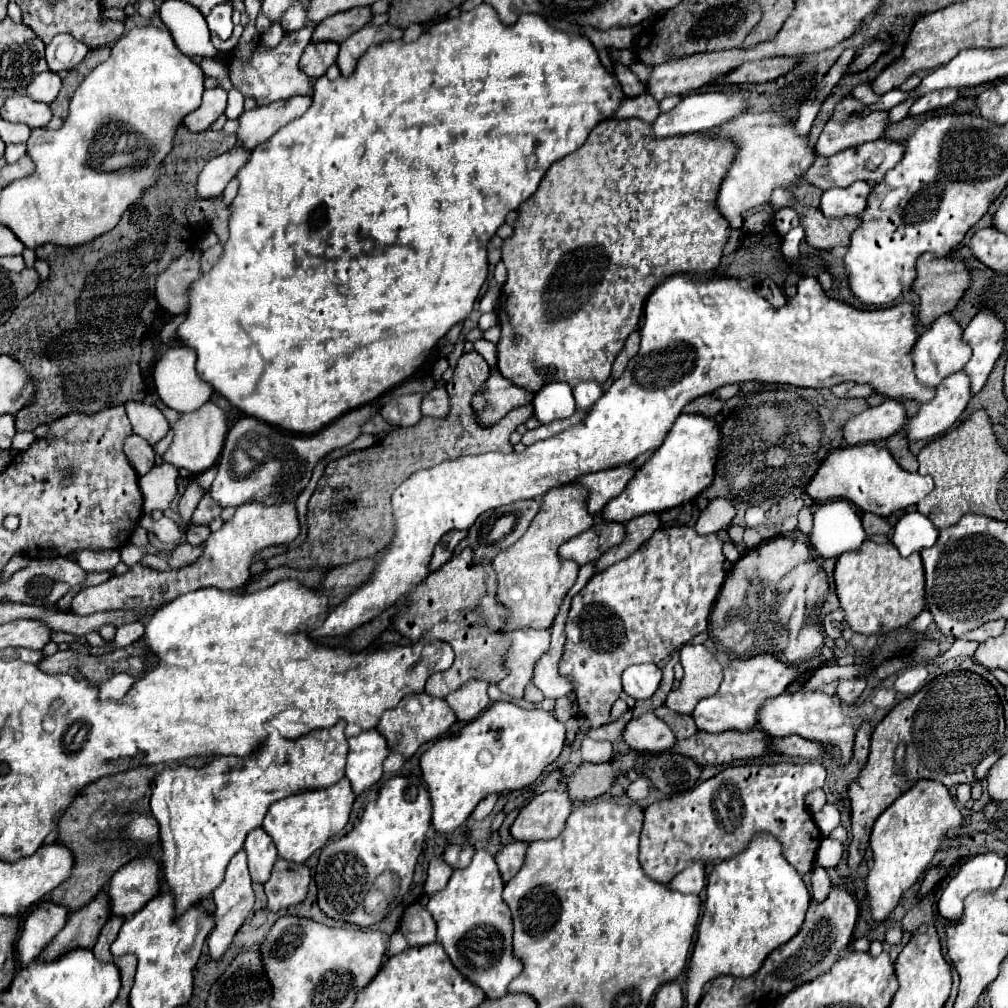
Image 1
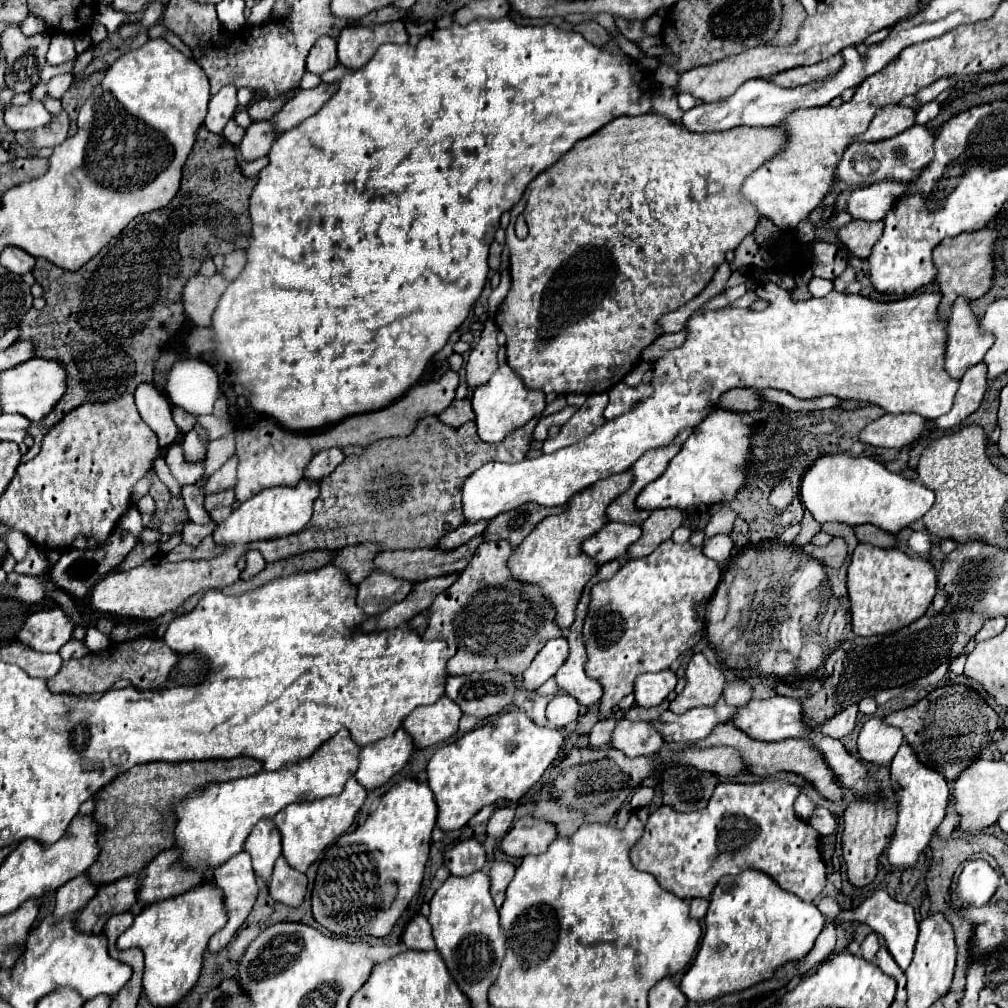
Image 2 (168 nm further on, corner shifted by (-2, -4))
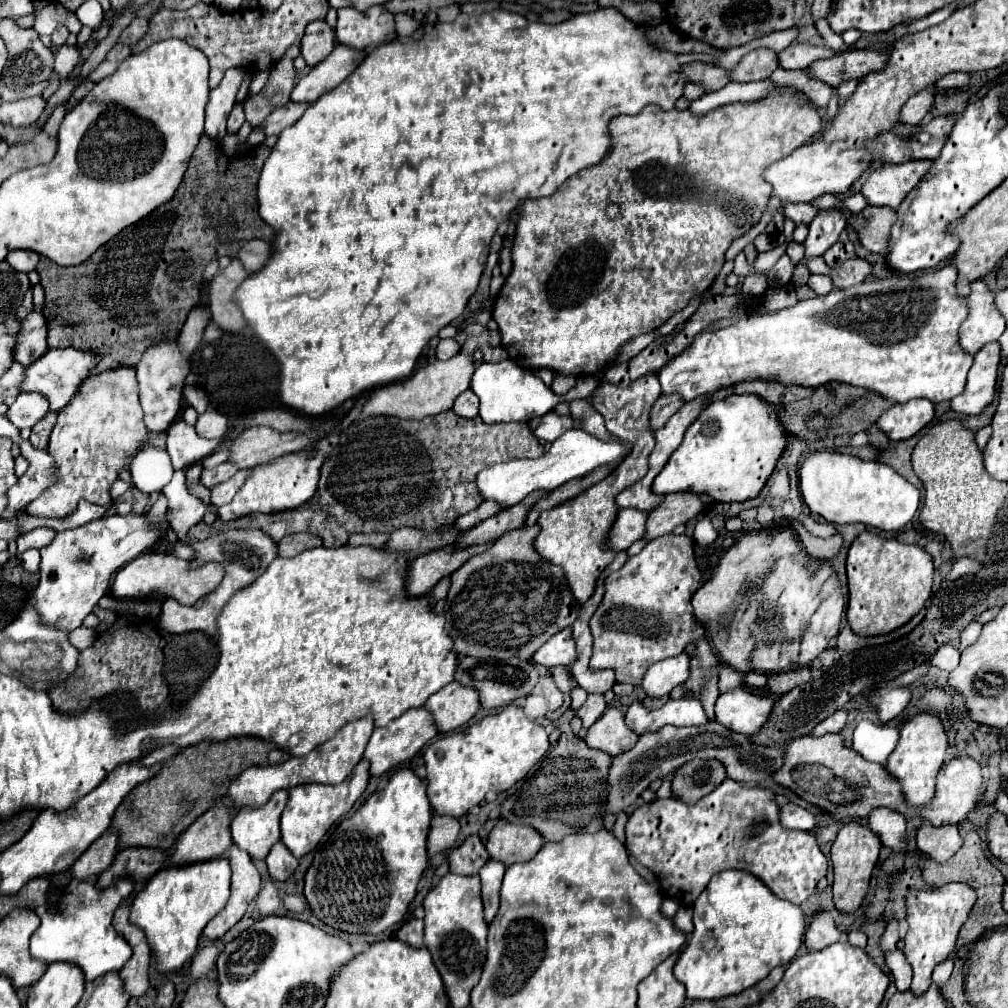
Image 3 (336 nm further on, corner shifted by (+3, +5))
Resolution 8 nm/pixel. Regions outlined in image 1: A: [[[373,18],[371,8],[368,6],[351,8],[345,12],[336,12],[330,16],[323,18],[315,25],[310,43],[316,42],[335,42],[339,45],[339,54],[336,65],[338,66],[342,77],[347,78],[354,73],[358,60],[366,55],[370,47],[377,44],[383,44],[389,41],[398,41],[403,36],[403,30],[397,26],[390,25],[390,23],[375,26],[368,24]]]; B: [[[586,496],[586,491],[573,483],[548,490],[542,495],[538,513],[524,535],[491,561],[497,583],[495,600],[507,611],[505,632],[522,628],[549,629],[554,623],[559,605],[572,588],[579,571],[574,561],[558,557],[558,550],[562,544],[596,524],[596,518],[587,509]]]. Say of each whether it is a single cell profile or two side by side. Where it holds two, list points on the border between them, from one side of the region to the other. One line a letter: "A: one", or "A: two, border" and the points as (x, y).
A: two, border (367, 25), (357, 29), (338, 44)
B: one

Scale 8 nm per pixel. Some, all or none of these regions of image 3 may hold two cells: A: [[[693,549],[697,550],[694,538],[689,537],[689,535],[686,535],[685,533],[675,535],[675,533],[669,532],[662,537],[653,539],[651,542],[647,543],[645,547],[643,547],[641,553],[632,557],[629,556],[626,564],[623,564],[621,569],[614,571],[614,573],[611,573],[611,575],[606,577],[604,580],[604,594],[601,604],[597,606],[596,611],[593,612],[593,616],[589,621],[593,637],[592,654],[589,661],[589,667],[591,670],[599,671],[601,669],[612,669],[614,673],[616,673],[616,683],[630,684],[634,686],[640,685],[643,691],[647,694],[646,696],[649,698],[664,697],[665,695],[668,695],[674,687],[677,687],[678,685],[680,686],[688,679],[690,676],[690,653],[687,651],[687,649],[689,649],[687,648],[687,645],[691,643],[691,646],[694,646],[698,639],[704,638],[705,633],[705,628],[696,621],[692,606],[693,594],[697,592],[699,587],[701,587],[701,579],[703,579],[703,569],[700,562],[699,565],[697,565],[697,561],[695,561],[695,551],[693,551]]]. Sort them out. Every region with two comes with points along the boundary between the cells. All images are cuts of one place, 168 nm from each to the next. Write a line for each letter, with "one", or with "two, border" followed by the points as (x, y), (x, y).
A: two, border (686, 651), (684, 650), (673, 656), (656, 660), (643, 673), (640, 684)

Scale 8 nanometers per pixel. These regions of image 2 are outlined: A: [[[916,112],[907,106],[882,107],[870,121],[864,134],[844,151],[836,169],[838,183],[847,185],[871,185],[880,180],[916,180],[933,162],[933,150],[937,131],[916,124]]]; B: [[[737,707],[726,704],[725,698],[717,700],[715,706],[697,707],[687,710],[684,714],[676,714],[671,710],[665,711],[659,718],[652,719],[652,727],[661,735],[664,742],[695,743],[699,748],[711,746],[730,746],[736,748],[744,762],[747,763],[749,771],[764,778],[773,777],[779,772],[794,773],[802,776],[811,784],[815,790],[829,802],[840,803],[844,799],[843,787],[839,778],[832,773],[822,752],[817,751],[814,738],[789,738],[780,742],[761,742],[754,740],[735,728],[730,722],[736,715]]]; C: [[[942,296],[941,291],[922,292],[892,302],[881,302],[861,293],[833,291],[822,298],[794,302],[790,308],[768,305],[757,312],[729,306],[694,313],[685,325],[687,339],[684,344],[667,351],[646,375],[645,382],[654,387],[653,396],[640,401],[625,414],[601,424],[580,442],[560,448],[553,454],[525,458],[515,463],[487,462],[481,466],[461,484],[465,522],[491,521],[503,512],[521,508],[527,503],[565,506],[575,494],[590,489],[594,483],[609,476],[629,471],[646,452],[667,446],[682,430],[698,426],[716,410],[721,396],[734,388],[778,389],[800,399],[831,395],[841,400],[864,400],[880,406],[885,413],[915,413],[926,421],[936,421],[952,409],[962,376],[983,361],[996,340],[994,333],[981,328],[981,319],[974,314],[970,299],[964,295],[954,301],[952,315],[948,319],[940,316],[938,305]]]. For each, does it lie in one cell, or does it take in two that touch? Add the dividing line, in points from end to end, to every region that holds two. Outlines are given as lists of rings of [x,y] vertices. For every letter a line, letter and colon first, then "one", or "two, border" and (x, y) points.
A: two, border (915, 125), (911, 125), (890, 137), (876, 141), (858, 141), (855, 143)
B: two, border (729, 722), (718, 723), (706, 737), (699, 739), (695, 743)
C: two, border (947, 319), (944, 366), (953, 377), (959, 379)

